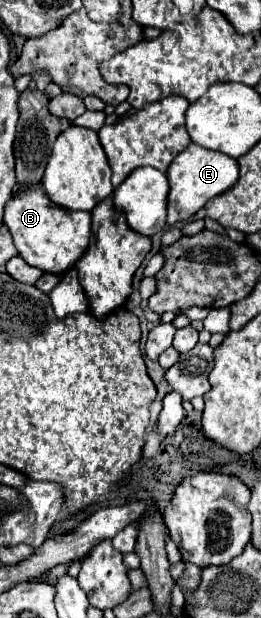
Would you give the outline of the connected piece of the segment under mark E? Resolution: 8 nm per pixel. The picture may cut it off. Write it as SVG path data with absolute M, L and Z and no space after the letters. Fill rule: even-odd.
M190 143L184 153L180 153L170 169L168 169L168 181L170 181L170 195L168 195L168 225L174 225L178 221L190 219L196 211L200 211L212 197L226 193L230 187L236 185L240 179L238 161L234 157L228 157L220 151L208 151L206 147L200 147L196 143Z

